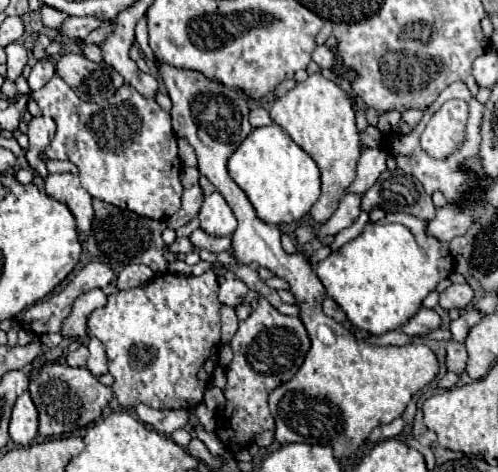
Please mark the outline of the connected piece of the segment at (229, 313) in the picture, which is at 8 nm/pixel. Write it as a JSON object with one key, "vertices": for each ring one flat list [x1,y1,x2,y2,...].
{"vertices":[[223,305,223,309,221,309,221,329,223,329,223,343,229,343,231,341,231,337,235,335,235,331,237,331,237,315,235,315,235,309,233,307,227,307,227,305]]}

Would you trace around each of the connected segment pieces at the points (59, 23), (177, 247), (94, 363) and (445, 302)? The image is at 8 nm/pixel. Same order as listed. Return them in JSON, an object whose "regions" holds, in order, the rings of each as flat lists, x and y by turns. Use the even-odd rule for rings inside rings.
{"regions":[[[41,5,41,7,39,7,39,15,41,15,43,25,49,27,49,29,53,29,53,31,61,31,65,19,69,17,69,15,65,15,63,11,57,11,57,9,49,7,49,5]],[[177,237,173,241,173,245,169,245,169,251,173,251,173,253,189,253,193,249,195,249,195,245,191,243,189,237]],[[91,337,87,347,89,347,89,353,91,353,91,355,89,355,89,361,87,361,87,369,89,369,95,377,107,373,107,357,105,357,103,343,101,343,99,339]],[[463,283,463,285,451,285,439,295,439,305,449,311,449,309,465,309,467,305,473,303,473,289]]]}

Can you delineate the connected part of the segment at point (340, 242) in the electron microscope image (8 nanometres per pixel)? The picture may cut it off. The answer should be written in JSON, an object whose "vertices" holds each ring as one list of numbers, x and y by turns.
{"vertices":[[362,211,359,215,359,219,353,223,353,227,348,227,345,231,339,232,334,241,330,244,332,251,339,250,346,242,349,242,353,237,357,237,359,233,362,233,363,227,369,222,369,213]]}

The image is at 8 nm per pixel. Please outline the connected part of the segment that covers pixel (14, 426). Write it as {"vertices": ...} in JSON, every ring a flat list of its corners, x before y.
{"vertices":[[25,391,13,407,9,435,15,445,29,445,37,437,39,429,39,413,31,401,31,395]]}

